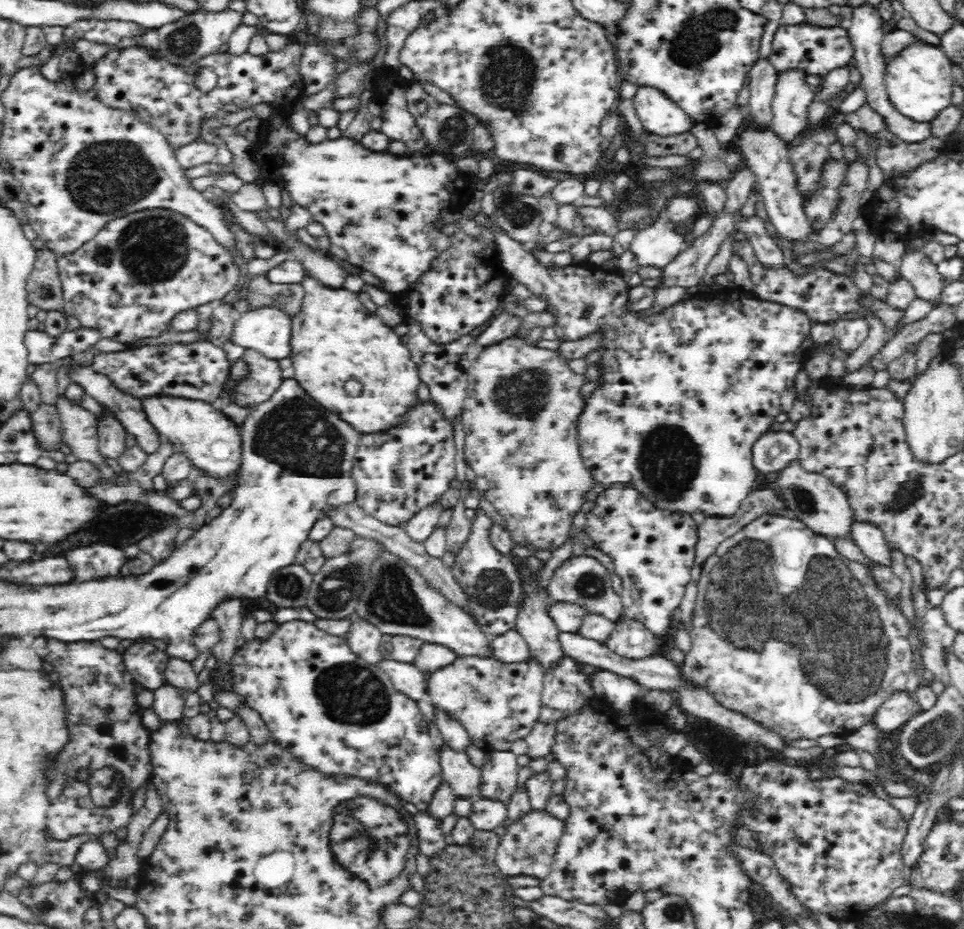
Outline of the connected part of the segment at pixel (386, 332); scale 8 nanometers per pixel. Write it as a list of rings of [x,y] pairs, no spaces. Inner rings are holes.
[[[306,271],[301,278],[305,296],[301,308],[296,313],[297,325],[292,328],[291,360],[295,368],[295,378],[302,388],[328,412],[336,414],[340,420],[348,422],[360,434],[386,432],[390,428],[400,428],[406,422],[408,412],[418,404],[420,371],[412,362],[411,352],[390,326],[386,326],[378,316],[364,310],[358,300],[358,293],[347,289],[332,289],[312,278]],[[358,380],[364,386],[360,396],[350,396],[346,392],[346,382]]]

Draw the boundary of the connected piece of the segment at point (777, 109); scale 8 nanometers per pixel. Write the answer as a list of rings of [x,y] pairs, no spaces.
[[[800,67],[781,70],[772,99],[770,128],[784,140],[794,140],[806,122],[806,108],[816,98],[816,91],[806,82],[808,73]]]

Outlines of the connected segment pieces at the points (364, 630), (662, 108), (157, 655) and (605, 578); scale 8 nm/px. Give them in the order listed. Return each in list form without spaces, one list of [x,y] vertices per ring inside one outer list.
[[[359,617],[344,637],[366,662],[376,664],[385,659],[380,651],[385,636],[372,621]]]
[[[639,88],[632,100],[647,133],[664,137],[682,134],[688,131],[694,122],[684,110],[659,90]]]
[[[138,640],[122,657],[136,684],[154,690],[167,683],[166,668],[173,656],[161,643]]]
[[[572,555],[566,561],[558,566],[548,582],[549,594],[554,602],[574,602],[588,607],[588,612],[604,613],[606,617],[614,622],[618,616],[623,613],[621,596],[618,596],[612,587],[610,574],[606,567],[600,563],[600,560],[594,556],[574,556]]]

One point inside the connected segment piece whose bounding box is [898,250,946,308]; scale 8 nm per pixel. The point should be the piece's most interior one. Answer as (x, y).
(919, 271)

